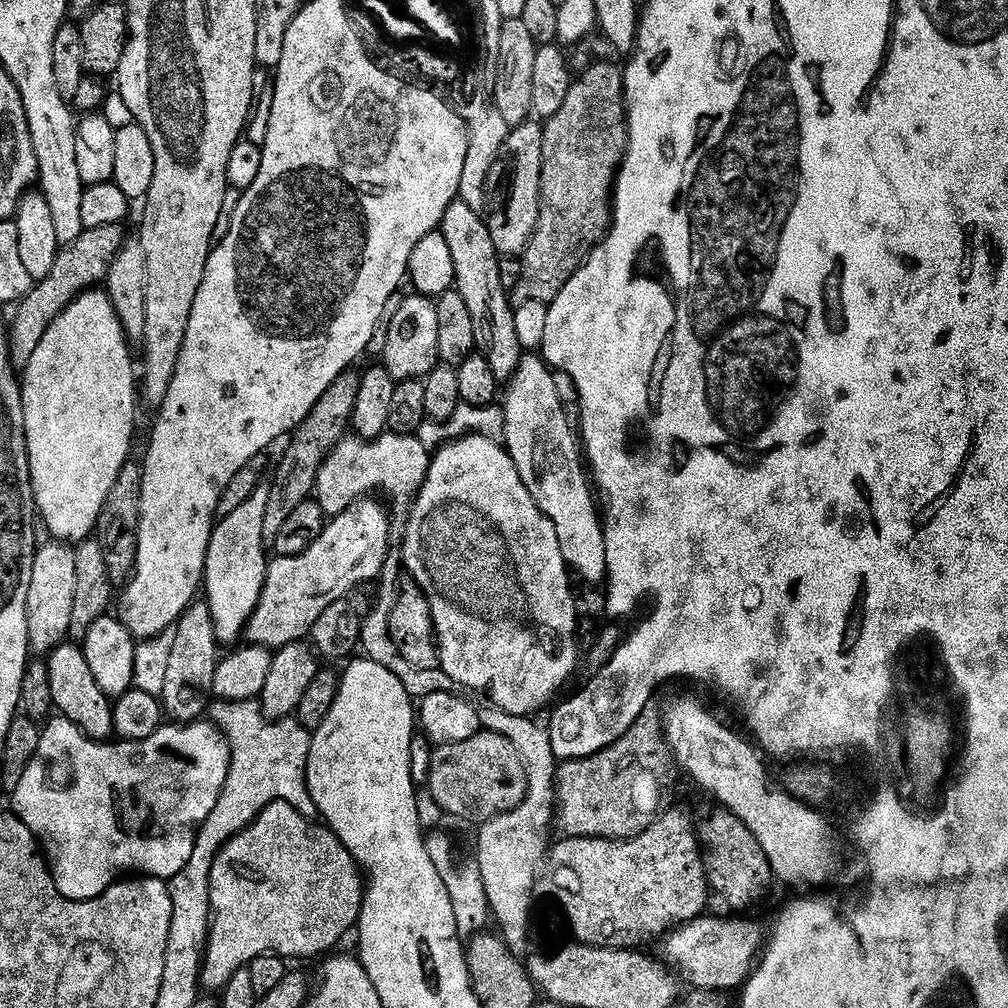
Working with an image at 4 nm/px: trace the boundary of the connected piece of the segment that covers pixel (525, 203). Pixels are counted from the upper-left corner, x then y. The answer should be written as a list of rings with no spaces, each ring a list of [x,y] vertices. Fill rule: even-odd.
[[[529,118],[509,131],[506,156],[512,159],[512,193],[501,216],[487,217],[490,238],[497,252],[504,258],[516,258],[530,242],[538,226],[540,213],[540,191],[542,190],[542,146],[544,145],[544,124]]]

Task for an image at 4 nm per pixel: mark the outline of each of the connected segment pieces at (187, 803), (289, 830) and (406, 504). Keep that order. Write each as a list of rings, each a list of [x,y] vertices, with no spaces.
[[[57,715],[43,725],[38,754],[10,794],[11,811],[40,841],[60,893],[71,900],[93,900],[129,874],[165,882],[178,875],[190,862],[195,838],[210,817],[210,810],[218,806],[229,770],[228,739],[211,722],[179,726],[168,722],[148,740],[101,742],[91,740],[74,722]]]
[[[279,800],[278,802],[274,802],[270,806],[266,806],[260,812],[260,817],[258,817],[255,822],[253,822],[249,828],[244,829],[243,832],[239,832],[236,837],[232,840],[228,841],[223,849],[216,855],[216,860],[213,862],[213,868],[209,872],[209,906],[211,908],[211,924],[208,930],[208,942],[207,948],[204,950],[204,957],[203,957],[203,964],[200,967],[200,984],[206,989],[209,988],[209,993],[216,994],[219,993],[221,990],[224,989],[226,986],[226,982],[230,982],[230,978],[234,978],[234,974],[238,970],[242,970],[243,968],[247,968],[250,962],[254,962],[254,958],[258,958],[259,956],[266,956],[266,955],[273,955],[273,956],[282,956],[285,958],[291,958],[293,956],[296,960],[308,960],[311,956],[320,956],[323,957],[325,954],[331,953],[333,949],[332,947],[335,946],[336,943],[339,942],[340,939],[343,938],[344,935],[347,934],[348,931],[355,929],[360,922],[360,911],[362,910],[362,906],[364,905],[364,893],[366,891],[366,880],[365,877],[362,875],[362,869],[359,864],[357,864],[354,857],[350,855],[350,853],[346,850],[346,846],[342,846],[342,842],[336,836],[336,833],[332,831],[331,828],[325,826],[323,823],[320,822],[313,822],[307,820],[306,817],[303,817],[302,814],[298,813],[297,810],[294,810],[293,806],[290,806],[286,802],[282,802]]]
[[[387,431],[376,440],[363,441],[359,438],[344,438],[326,458],[322,470],[316,479],[314,500],[317,500],[319,511],[331,518],[342,514],[357,500],[363,500],[369,494],[385,492],[392,500],[390,503],[391,520],[389,524],[387,560],[380,571],[378,584],[388,590],[395,589],[398,573],[403,563],[403,542],[405,520],[412,511],[412,503],[420,487],[426,482],[430,453],[416,435],[400,435]]]

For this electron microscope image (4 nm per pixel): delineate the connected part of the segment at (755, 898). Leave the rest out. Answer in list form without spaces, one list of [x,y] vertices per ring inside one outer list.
[[[716,808],[715,811],[704,821],[699,821],[697,825],[697,839],[700,841],[701,847],[704,849],[703,857],[704,857],[704,872],[707,874],[707,880],[709,889],[716,895],[716,893],[720,896],[721,900],[732,910],[736,911],[733,913],[742,914],[745,910],[746,906],[752,906],[758,903],[768,892],[768,888],[770,884],[774,882],[775,876],[772,872],[772,867],[770,866],[769,859],[766,858],[766,854],[763,853],[762,846],[758,843],[758,838],[755,838],[754,834],[751,834],[750,828],[746,826],[741,819],[739,819],[736,815],[734,815],[728,809]]]

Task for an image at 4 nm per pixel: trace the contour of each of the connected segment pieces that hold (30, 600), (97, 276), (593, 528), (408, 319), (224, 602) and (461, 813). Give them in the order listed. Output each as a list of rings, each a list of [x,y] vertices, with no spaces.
[[[68,542],[41,543],[36,550],[34,570],[30,570],[30,594],[26,594],[26,634],[33,657],[44,658],[69,639],[70,617],[74,606],[75,547]]]
[[[119,224],[85,228],[78,239],[61,247],[50,274],[33,283],[31,292],[19,301],[18,312],[10,321],[8,349],[13,368],[23,370],[34,350],[38,350],[38,342],[42,342],[42,334],[46,334],[48,327],[84,292],[91,292],[107,281],[110,266],[126,239],[124,230]]]
[[[524,354],[520,357],[520,365],[512,379],[507,381],[508,393],[503,393],[502,409],[504,413],[504,430],[502,444],[509,458],[514,462],[530,498],[550,520],[554,526],[554,534],[558,536],[558,546],[562,550],[562,558],[569,569],[576,572],[588,584],[605,583],[606,542],[604,541],[604,525],[597,501],[594,499],[594,488],[586,475],[586,464],[582,459],[582,448],[578,443],[578,432],[568,421],[568,412],[564,409],[564,400],[560,397],[560,388],[556,385],[553,369],[544,363],[536,354]]]
[[[411,294],[400,305],[395,305],[387,321],[388,333],[384,336],[384,360],[382,366],[394,381],[421,380],[440,364],[438,354],[438,310],[429,297]]]
[[[267,487],[257,488],[250,499],[234,510],[234,514],[223,517],[215,525],[214,535],[210,538],[204,563],[204,598],[214,619],[217,643],[224,646],[243,635],[265,584],[269,563],[264,552],[266,545],[262,538],[262,518],[266,514],[267,501]]]
[[[481,730],[466,742],[454,742],[454,746],[433,751],[426,792],[448,816],[479,826],[504,812],[513,812],[526,798],[527,789],[526,766],[518,750],[502,734]]]

